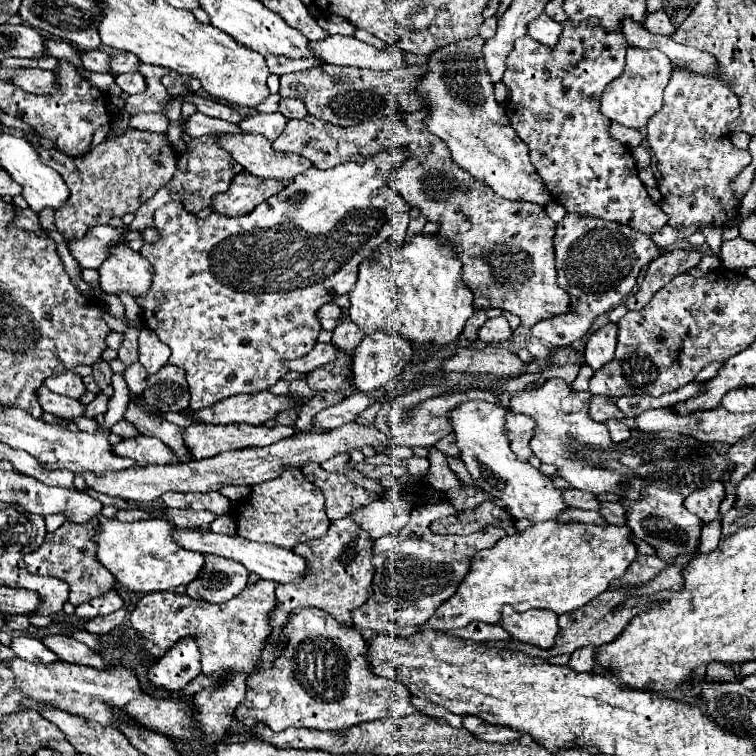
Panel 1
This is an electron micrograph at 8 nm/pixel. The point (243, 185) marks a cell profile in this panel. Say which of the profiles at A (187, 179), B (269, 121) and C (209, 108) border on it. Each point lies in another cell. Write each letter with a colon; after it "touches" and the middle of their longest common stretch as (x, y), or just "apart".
A: touches (227, 188)
B: apart
C: apart

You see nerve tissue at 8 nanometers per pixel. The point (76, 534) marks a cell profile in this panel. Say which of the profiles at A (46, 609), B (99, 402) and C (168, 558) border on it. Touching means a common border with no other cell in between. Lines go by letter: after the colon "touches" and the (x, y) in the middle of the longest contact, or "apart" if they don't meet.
A: touches (59, 579)
B: apart
C: touches (96, 559)

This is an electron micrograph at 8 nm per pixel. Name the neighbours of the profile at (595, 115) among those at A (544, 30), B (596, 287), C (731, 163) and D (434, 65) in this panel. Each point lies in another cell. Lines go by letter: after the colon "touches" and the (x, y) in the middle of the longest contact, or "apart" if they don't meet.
A: touches (544, 44)
B: touches (611, 221)
C: touches (664, 213)
D: touches (528, 153)

